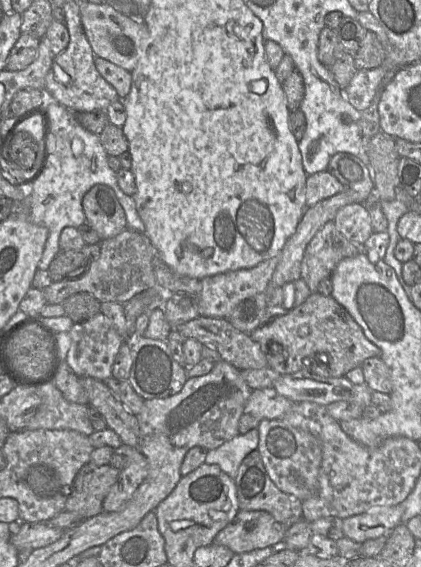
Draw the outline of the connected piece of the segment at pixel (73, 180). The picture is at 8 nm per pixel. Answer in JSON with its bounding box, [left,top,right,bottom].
[27,101,145,270]

